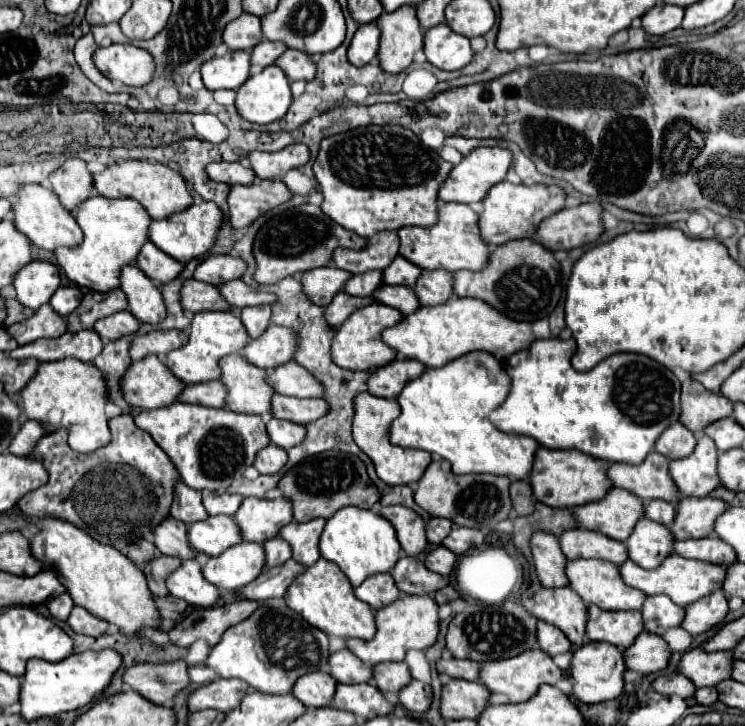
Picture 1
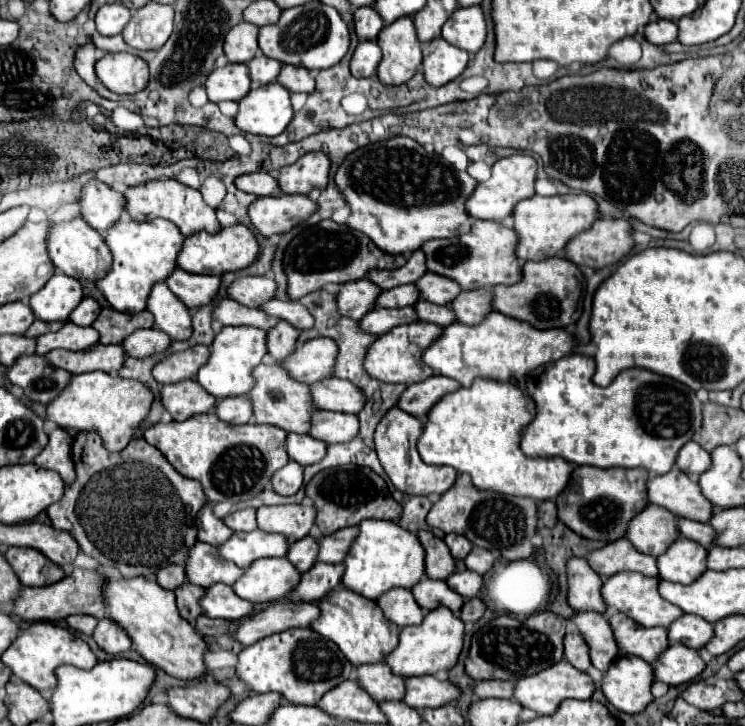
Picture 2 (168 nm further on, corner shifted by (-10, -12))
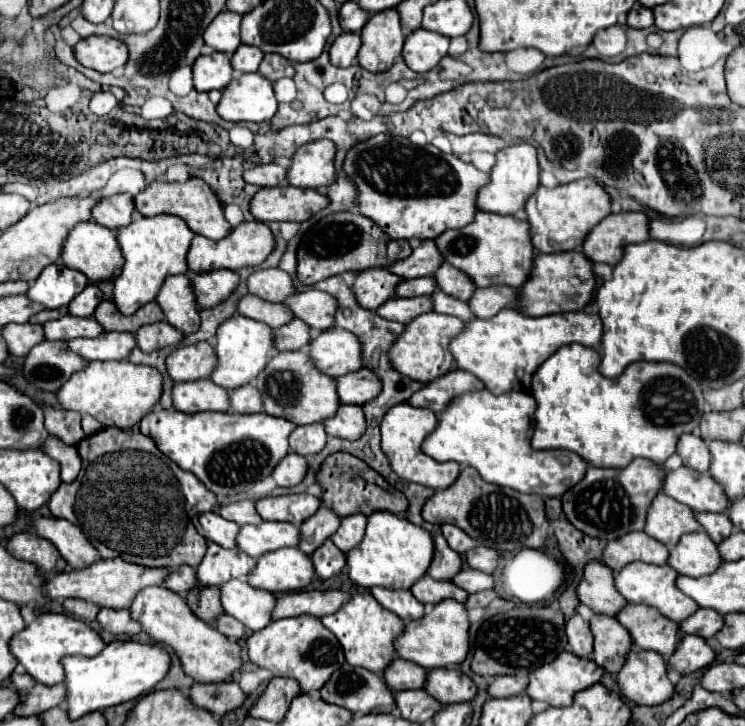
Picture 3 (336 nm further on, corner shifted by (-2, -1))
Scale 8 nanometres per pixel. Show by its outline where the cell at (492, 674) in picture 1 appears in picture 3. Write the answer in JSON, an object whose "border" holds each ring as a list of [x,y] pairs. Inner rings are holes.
{"border":[[[564,651],[552,663],[542,665],[540,669],[536,669],[530,675],[530,685],[526,689],[526,695],[536,701],[546,701],[552,707],[568,707],[568,705],[572,705],[572,697],[578,691],[584,691],[584,689],[596,685],[602,679],[602,675],[604,675],[604,669],[600,665],[596,665],[592,659],[582,659],[574,653]]]}

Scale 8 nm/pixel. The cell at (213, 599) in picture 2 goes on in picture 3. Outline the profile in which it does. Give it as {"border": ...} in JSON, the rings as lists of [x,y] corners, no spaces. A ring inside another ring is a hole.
{"border":[[[234,579],[222,585],[222,605],[228,615],[242,621],[250,631],[260,631],[272,623],[276,595]]]}

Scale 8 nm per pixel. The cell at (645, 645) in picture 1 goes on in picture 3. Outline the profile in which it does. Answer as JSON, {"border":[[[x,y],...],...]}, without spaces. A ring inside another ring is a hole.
{"border":[[[684,635],[682,641],[678,643],[676,653],[668,659],[668,667],[682,675],[688,675],[704,667],[710,667],[714,659],[716,659],[716,651],[708,645],[706,639]]]}

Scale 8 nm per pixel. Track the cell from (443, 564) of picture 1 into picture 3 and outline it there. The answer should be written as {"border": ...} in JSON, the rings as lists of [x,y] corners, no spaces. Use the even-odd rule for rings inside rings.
{"border":[[[464,567],[454,579],[452,579],[458,587],[462,587],[468,593],[478,593],[478,591],[486,591],[486,589],[494,589],[494,577],[486,575],[482,571]]]}

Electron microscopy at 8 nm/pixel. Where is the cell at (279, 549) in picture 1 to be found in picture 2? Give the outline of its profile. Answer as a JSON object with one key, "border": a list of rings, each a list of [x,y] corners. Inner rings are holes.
{"border":[[[306,536],[294,544],[290,544],[288,548],[288,554],[286,558],[292,562],[292,566],[298,570],[298,572],[306,572],[314,566],[316,562],[316,552],[318,552],[318,544],[314,538]]]}

